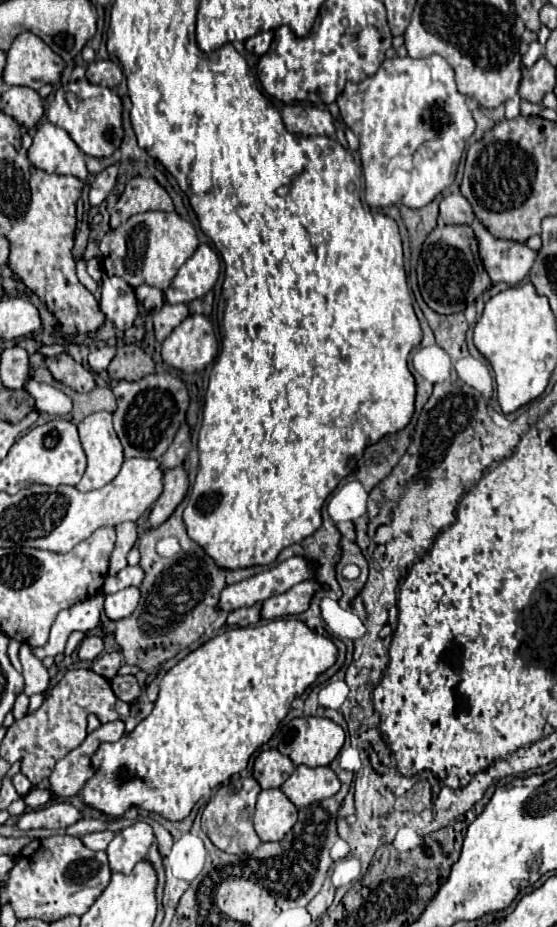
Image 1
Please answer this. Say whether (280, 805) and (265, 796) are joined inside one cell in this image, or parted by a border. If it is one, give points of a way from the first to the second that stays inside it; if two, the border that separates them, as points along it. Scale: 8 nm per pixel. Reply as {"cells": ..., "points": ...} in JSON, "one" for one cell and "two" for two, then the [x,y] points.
{"cells":"one","points":[[275,799]]}

